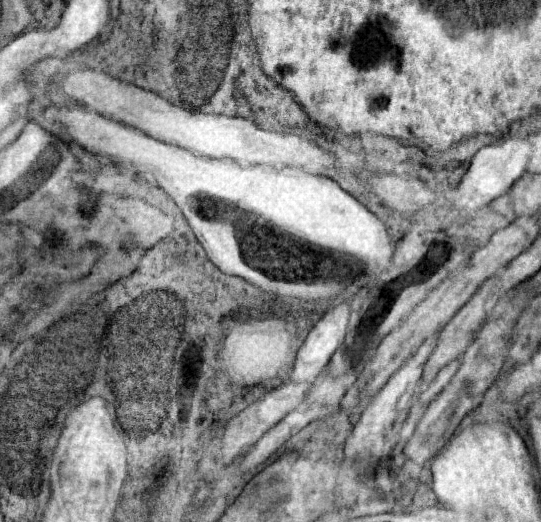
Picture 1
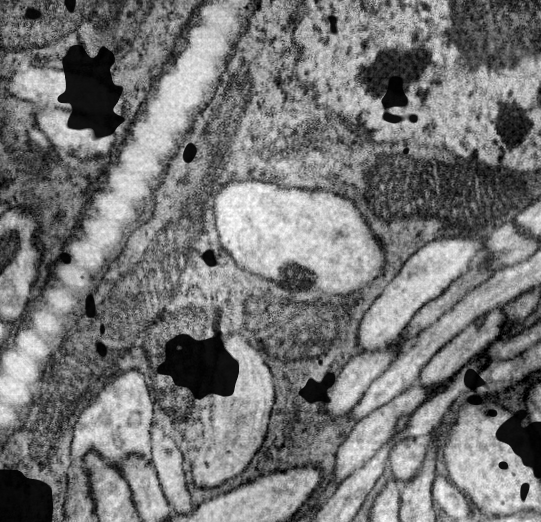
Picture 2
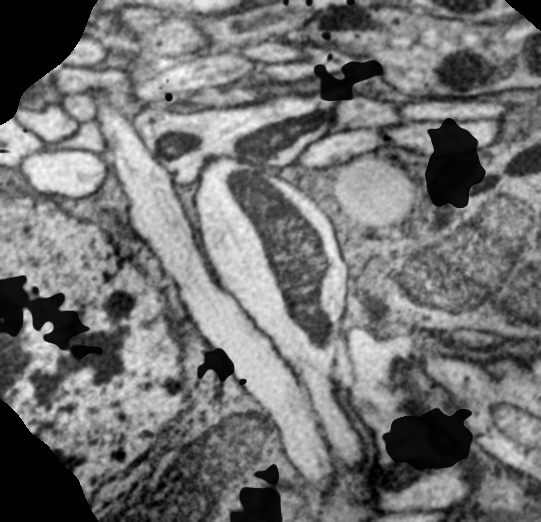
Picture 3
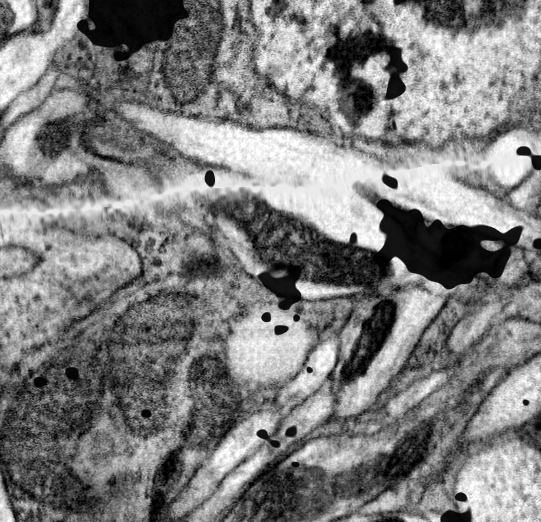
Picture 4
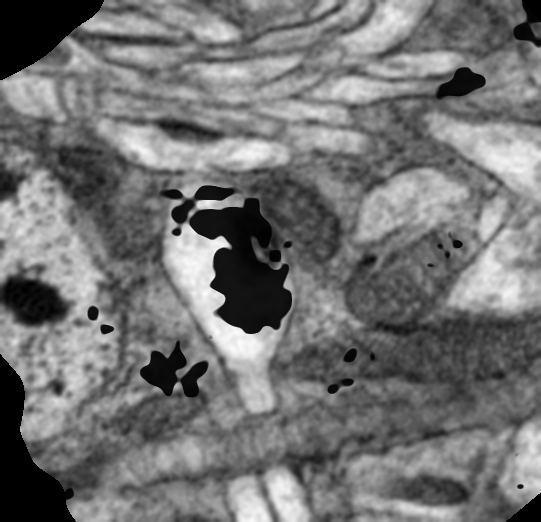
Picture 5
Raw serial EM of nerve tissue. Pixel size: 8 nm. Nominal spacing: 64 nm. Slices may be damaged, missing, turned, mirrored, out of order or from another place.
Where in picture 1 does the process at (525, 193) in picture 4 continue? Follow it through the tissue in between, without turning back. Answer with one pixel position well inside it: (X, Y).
(498, 215)

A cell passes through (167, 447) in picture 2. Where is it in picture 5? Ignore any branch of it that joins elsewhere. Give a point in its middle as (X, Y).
(493, 211)

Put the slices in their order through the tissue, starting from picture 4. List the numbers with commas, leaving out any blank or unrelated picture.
4, 3, 1, 5, 2

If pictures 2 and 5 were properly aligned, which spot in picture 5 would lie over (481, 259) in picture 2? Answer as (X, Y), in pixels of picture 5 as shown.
(128, 117)

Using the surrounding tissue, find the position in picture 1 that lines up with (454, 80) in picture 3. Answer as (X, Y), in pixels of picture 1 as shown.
(269, 485)

